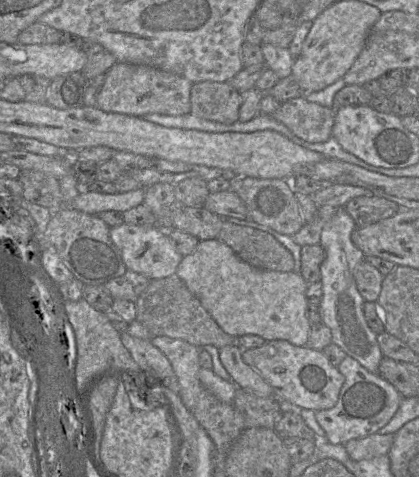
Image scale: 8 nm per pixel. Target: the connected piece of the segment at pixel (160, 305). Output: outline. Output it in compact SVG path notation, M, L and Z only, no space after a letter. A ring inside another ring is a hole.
M176 273L166 278L151 280L147 289L139 295L136 306L136 319L150 331L152 336L182 339L197 347L210 344L222 348L237 344L239 337L226 333L217 324Z

